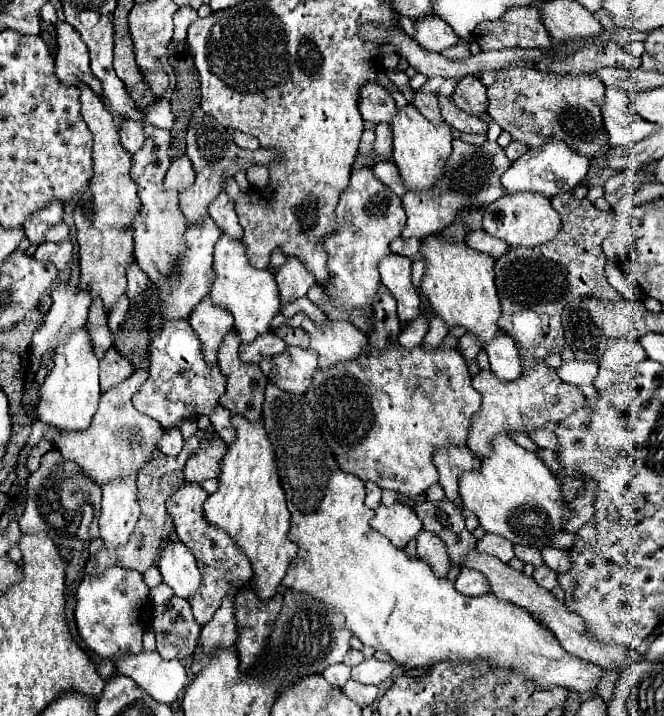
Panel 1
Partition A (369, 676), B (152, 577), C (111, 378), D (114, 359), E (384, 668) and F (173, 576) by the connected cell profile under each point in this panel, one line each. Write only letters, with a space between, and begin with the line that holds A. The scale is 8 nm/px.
A E
B
C D
F

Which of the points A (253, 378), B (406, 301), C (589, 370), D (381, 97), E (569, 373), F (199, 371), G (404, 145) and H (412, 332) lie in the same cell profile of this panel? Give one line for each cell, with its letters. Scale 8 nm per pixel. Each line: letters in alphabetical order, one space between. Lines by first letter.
A
B
C E
D
F
G
H

